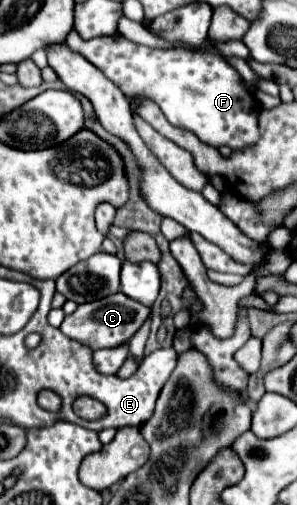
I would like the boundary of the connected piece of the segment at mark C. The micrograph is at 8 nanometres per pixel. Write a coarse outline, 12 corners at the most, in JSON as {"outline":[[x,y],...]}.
{"outline":[[123,292],[81,304],[61,332],[85,346],[127,344],[151,308]]}

